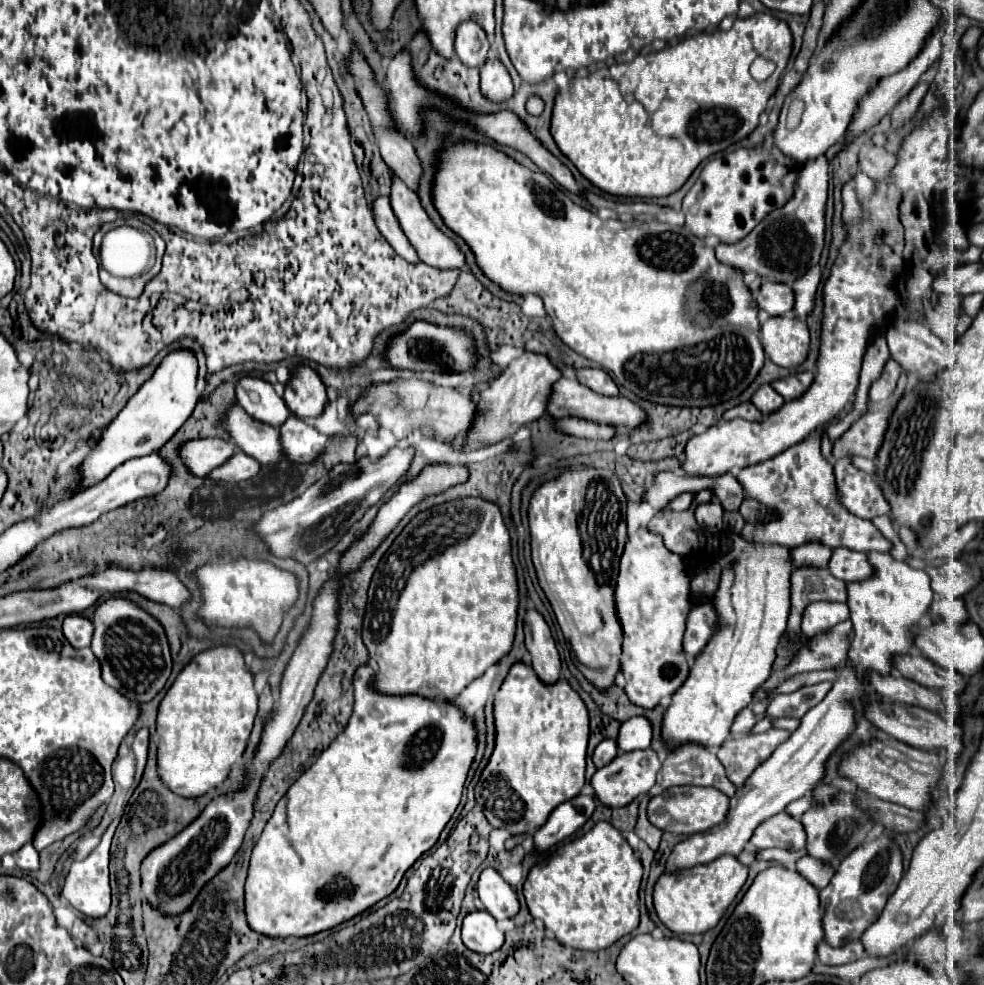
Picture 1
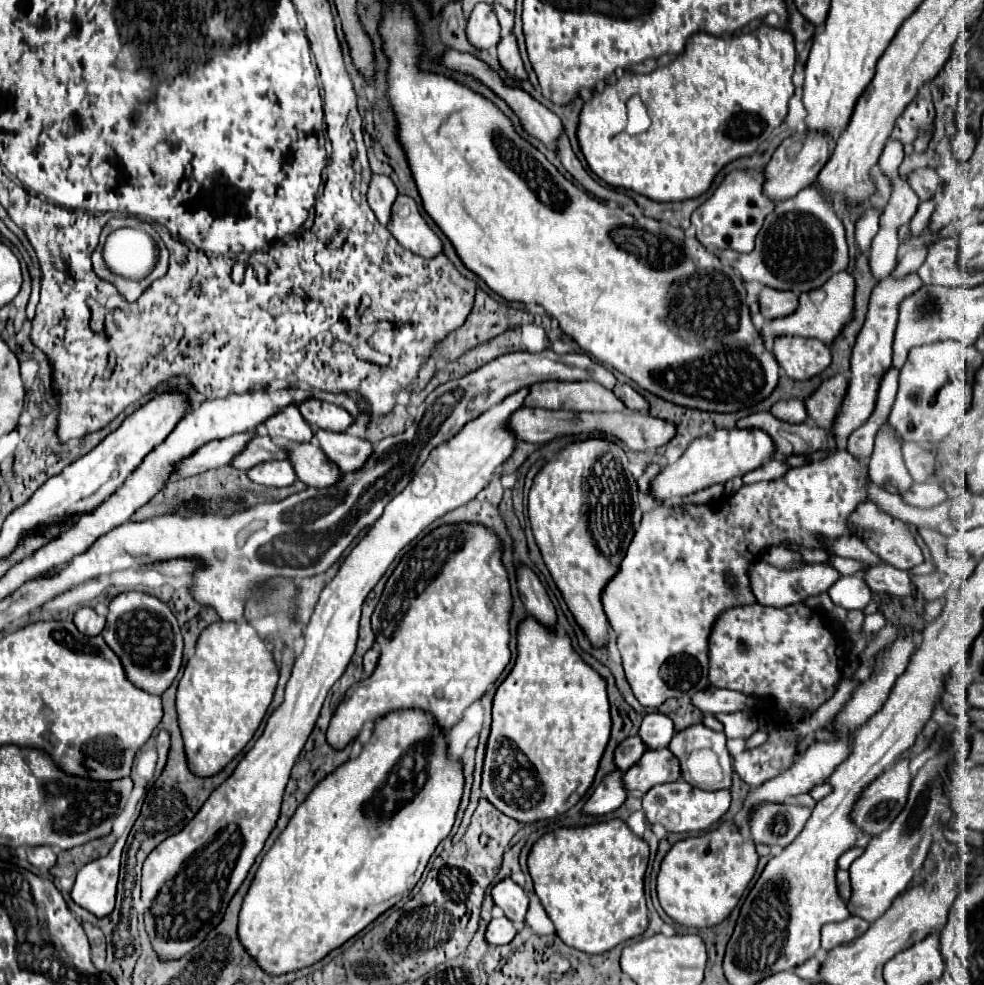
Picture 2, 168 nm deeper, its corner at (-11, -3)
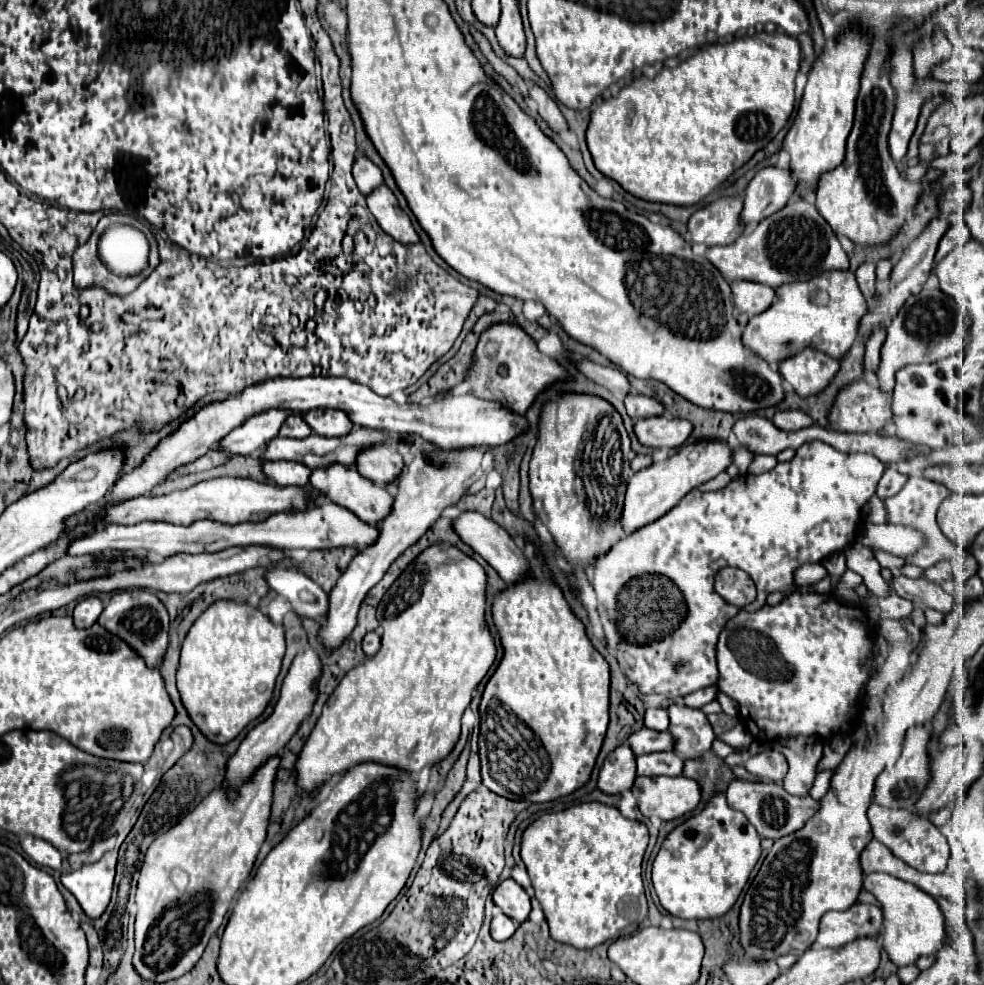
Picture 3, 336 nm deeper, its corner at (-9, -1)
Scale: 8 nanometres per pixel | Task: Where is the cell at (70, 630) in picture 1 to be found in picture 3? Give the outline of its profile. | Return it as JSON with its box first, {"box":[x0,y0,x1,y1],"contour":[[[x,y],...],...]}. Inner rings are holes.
{"box":[74,597,102,629],"contour":[[[84,597],[82,601],[78,601],[78,605],[74,607],[74,625],[78,629],[88,629],[90,625],[94,625],[102,613],[102,601],[98,597]]]}

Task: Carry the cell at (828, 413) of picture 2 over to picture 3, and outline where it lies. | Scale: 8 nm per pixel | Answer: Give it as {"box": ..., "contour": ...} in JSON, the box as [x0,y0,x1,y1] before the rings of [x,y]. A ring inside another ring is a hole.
{"box":[828,379,892,433],"contour":[[[862,379],[852,381],[836,395],[828,423],[834,431],[846,433],[866,433],[888,427],[892,423],[890,393],[882,393],[876,385]]]}

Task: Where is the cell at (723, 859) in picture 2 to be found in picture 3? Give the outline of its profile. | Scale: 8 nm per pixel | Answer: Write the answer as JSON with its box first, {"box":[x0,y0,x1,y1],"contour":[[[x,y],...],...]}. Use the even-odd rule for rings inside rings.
{"box":[652,795,758,919],"contour":[[[716,795],[700,815],[684,821],[664,839],[652,865],[652,883],[660,905],[672,917],[716,919],[736,903],[758,859],[756,829],[740,811],[728,807],[724,795]]]}

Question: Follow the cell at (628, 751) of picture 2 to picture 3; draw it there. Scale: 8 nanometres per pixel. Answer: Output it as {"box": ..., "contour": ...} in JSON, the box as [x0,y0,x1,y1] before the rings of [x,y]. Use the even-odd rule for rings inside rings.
{"box":[628,727,672,755],"contour":[[[644,727],[644,729],[636,731],[634,735],[630,735],[628,745],[636,755],[654,753],[654,751],[668,751],[668,749],[672,749],[672,737],[668,731],[658,733],[658,731],[650,731]]]}

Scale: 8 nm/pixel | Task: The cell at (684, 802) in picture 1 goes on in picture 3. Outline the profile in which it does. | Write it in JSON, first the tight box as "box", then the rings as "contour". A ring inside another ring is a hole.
{"box":[632,775,702,821],"contour":[[[684,775],[636,777],[632,793],[644,817],[656,815],[662,821],[672,821],[694,811],[702,799],[700,785]]]}

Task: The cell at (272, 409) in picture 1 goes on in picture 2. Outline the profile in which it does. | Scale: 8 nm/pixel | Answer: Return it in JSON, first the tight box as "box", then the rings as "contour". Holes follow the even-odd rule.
{"box":[264,409,314,443],"contour":[[[284,409],[280,417],[272,417],[272,421],[264,423],[264,427],[272,441],[280,443],[308,443],[314,437],[314,431],[298,409]]]}

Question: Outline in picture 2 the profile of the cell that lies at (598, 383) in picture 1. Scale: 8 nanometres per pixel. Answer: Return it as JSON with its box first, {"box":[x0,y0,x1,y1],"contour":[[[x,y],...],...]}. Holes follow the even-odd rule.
{"box":[614,385,650,411],"contour":[[[616,385],[616,389],[614,389],[614,395],[630,409],[630,411],[642,411],[642,409],[648,409],[650,405],[648,405],[648,401],[636,391],[636,389],[632,389],[630,385]]]}

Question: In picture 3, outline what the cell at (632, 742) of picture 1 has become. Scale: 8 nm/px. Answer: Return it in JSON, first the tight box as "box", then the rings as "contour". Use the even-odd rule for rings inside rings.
{"box":[644,709,668,731],"contour":[[[646,709],[644,723],[648,729],[666,731],[668,729],[668,713],[664,709]]]}

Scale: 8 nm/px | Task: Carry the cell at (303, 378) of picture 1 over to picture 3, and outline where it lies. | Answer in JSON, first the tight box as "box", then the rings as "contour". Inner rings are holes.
{"box":[302,409,352,437],"contour":[[[312,409],[306,411],[302,419],[322,437],[342,437],[352,431],[350,417],[338,409]]]}

